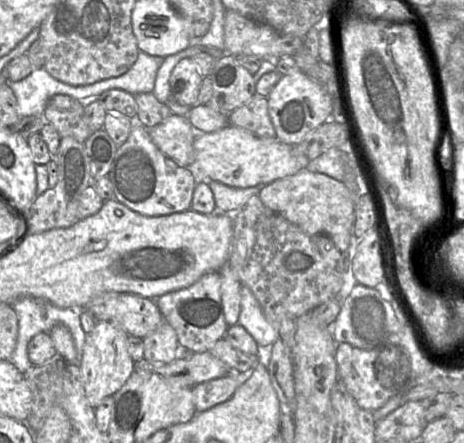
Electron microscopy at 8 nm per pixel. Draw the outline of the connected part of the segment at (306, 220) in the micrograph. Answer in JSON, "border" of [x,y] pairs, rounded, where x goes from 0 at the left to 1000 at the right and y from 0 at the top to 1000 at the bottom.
{"border":[[[649,381],[638,393],[569,420],[556,445],[578,472],[642,510],[664,530],[705,530],[733,569],[752,562],[765,499],[765,460],[739,411],[700,393]]]}

